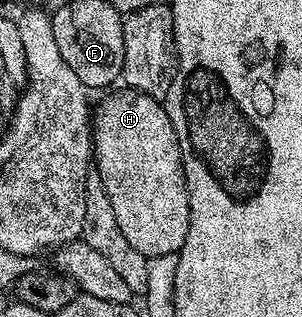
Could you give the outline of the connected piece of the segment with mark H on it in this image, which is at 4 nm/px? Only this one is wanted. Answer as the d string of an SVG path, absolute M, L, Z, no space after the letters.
M129 88L115 89L99 106L92 110L92 162L100 180L104 180L104 192L112 200L112 212L116 212L116 224L128 239L128 244L148 258L177 254L188 236L190 223L190 197L182 167L182 153L170 113L159 99Z

